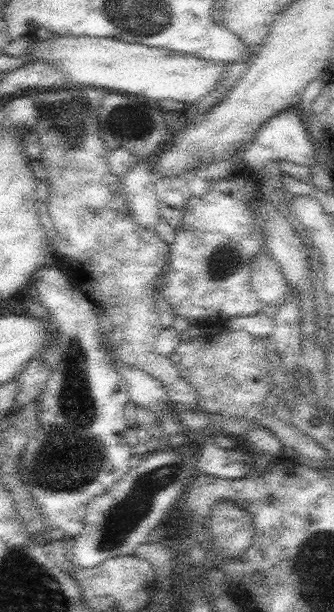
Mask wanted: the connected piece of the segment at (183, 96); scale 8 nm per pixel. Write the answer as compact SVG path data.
M55 36L52 40L36 41L32 48L24 55L30 55L32 61L58 65L72 84L120 90L120 94L142 94L156 102L200 102L216 90L229 65L227 62L206 60L193 54L111 37Z

